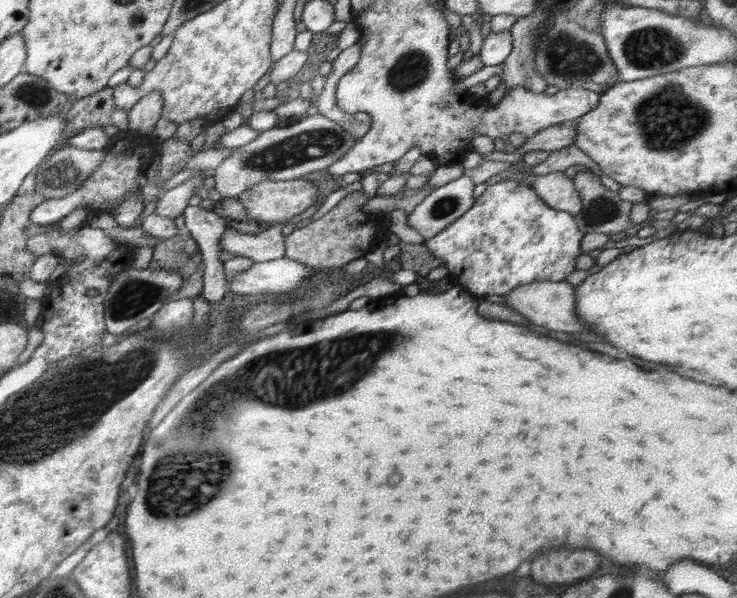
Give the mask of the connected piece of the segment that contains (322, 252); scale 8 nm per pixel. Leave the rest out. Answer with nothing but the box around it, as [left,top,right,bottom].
[284,189,390,268]

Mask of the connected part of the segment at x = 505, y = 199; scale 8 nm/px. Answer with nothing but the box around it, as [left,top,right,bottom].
[424,179,584,299]

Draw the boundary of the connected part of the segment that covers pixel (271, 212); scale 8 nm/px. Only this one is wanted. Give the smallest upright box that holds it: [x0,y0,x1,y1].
[234,177,318,224]

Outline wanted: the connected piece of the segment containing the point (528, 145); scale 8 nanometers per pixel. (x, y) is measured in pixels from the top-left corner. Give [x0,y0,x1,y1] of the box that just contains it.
[508,124,577,154]

